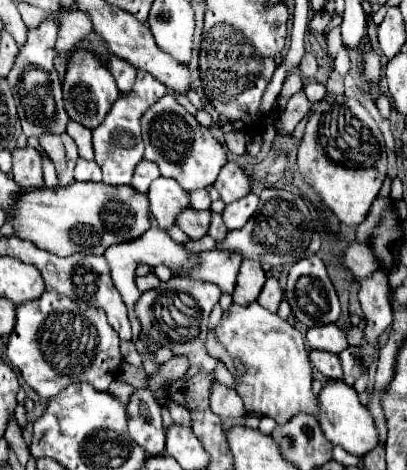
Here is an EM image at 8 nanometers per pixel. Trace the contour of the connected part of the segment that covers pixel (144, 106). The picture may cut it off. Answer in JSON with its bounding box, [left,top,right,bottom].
[93,70,167,184]

